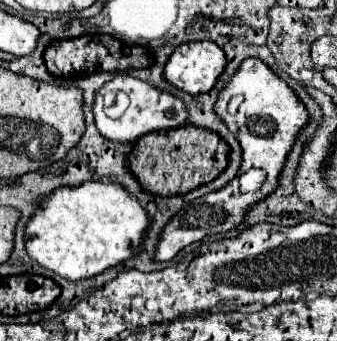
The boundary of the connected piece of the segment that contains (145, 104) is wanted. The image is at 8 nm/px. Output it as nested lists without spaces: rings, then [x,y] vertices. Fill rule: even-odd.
[[[116,74],[110,82],[106,82],[96,94],[94,94],[94,102],[92,102],[92,114],[96,120],[96,128],[98,132],[106,138],[106,140],[114,140],[114,142],[134,142],[140,136],[154,132],[154,130],[166,130],[166,128],[178,128],[182,124],[186,124],[186,110],[184,110],[184,102],[180,98],[174,98],[166,92],[160,92],[156,88],[152,88],[150,84],[144,84],[138,78],[132,78],[128,74]],[[108,90],[122,90],[130,96],[130,106],[128,110],[120,116],[120,118],[108,118],[102,112],[102,98],[104,92]]]

